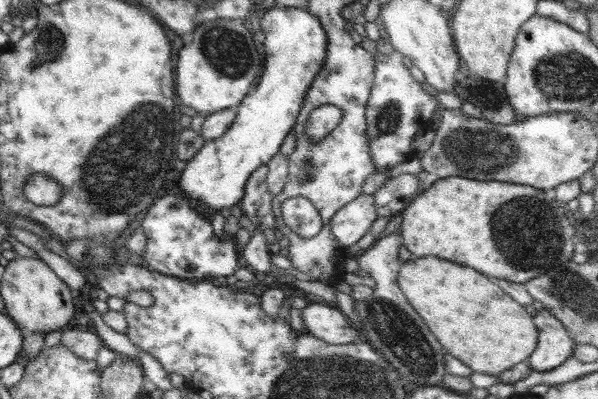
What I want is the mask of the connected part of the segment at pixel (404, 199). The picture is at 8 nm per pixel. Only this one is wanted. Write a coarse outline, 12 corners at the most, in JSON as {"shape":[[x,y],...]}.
{"shape":[[417,174],[387,179],[373,193],[377,217],[399,218],[419,193]]}

